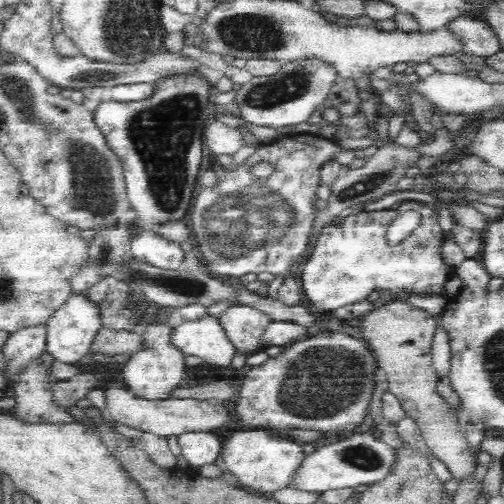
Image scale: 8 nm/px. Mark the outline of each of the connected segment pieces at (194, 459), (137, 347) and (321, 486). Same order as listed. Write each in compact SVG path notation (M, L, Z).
M186 432L178 436L182 456L188 468L198 469L213 464L221 454L222 444L218 436L208 432Z
M101 326L92 338L90 352L100 352L106 355L136 354L144 348L144 333L144 326L138 326L132 331L114 330Z
M362 429L362 434L354 434L354 436L350 436L350 438L346 438L346 440L342 440L342 442L336 442L336 444L328 444L328 446L322 446L322 448L316 448L309 456L304 456L303 460L300 462L298 468L295 469L295 472L292 473L291 480L288 481L288 487L292 487L292 489L301 490L301 492L314 492L314 493L322 493L327 492L327 490L340 490L340 488L356 488L360 485L373 484L375 481L382 480L383 477L386 477L388 473L391 472L391 464L392 457L394 457L394 452L392 448L388 448L386 444L382 444L382 442L378 442L375 436L371 434L364 434L364 429Z

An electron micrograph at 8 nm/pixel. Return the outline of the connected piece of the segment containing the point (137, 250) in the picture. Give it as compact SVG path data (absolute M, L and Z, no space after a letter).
M148 230L138 231L129 244L130 255L156 268L176 270L182 267L183 250L179 243Z

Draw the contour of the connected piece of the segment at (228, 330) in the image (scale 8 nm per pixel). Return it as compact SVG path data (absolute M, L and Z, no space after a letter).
M235 301L217 319L236 352L250 354L264 350L258 344L271 320L261 310Z

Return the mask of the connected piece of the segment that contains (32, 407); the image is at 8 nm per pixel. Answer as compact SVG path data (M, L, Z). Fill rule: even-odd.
M42 355L30 358L18 370L18 374L11 377L10 386L17 402L13 412L26 422L62 424L77 421L68 411L56 407L52 402L54 376L50 372L50 365L42 360Z

